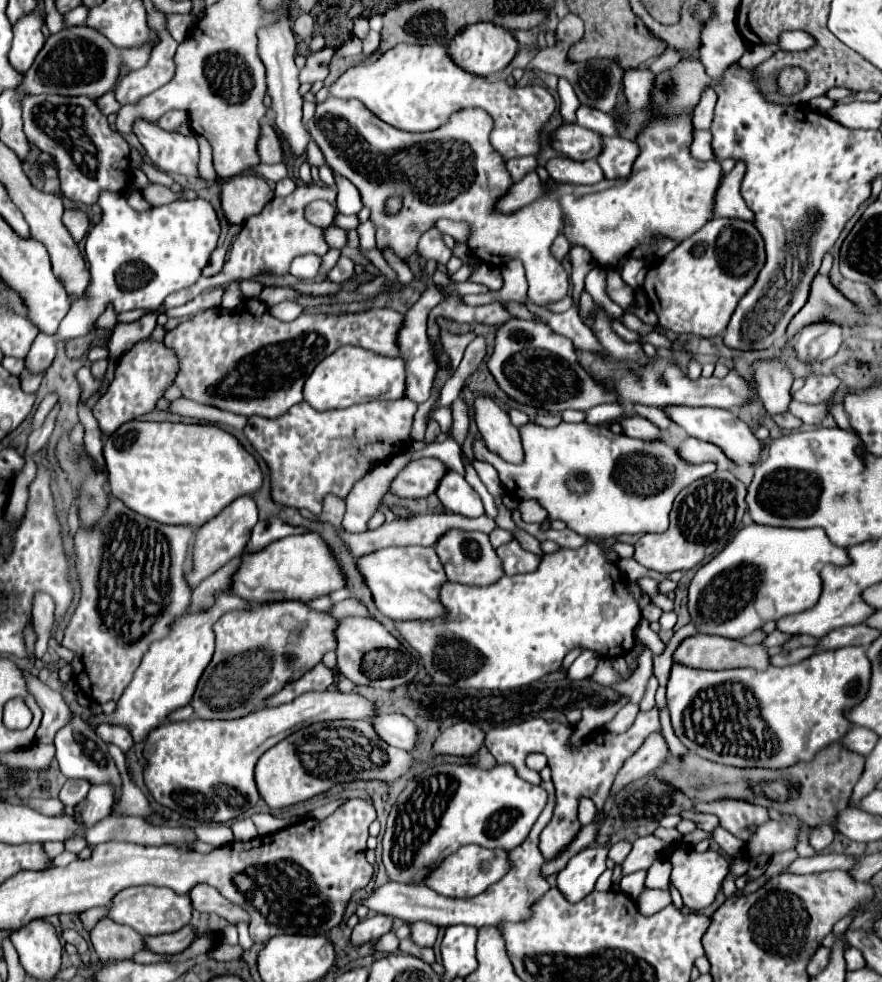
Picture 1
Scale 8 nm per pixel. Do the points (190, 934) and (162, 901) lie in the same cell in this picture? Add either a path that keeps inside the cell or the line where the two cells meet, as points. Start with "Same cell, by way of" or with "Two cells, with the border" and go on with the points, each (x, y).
Two cells, with the border (145, 938), (174, 933), (174, 931), (179, 931), (182, 927), (189, 925)

